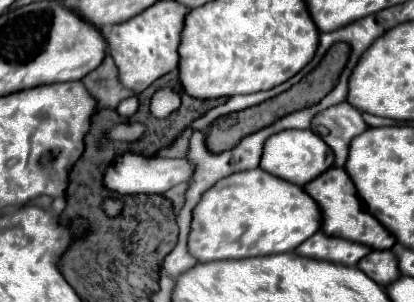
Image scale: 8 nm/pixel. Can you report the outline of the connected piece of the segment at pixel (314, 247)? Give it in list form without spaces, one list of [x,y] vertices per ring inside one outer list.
[[[322,230],[316,232],[312,238],[308,238],[300,248],[296,248],[298,254],[308,256],[308,258],[318,258],[318,260],[328,260],[336,264],[346,264],[346,266],[356,266],[366,254],[372,252],[370,246],[350,242],[344,238],[332,238],[326,236]]]

